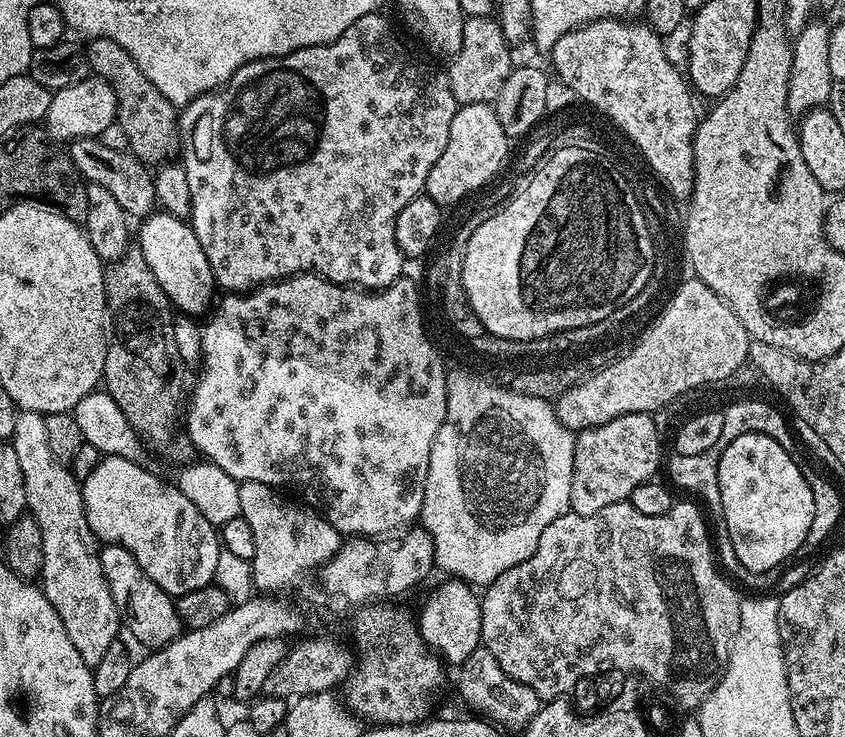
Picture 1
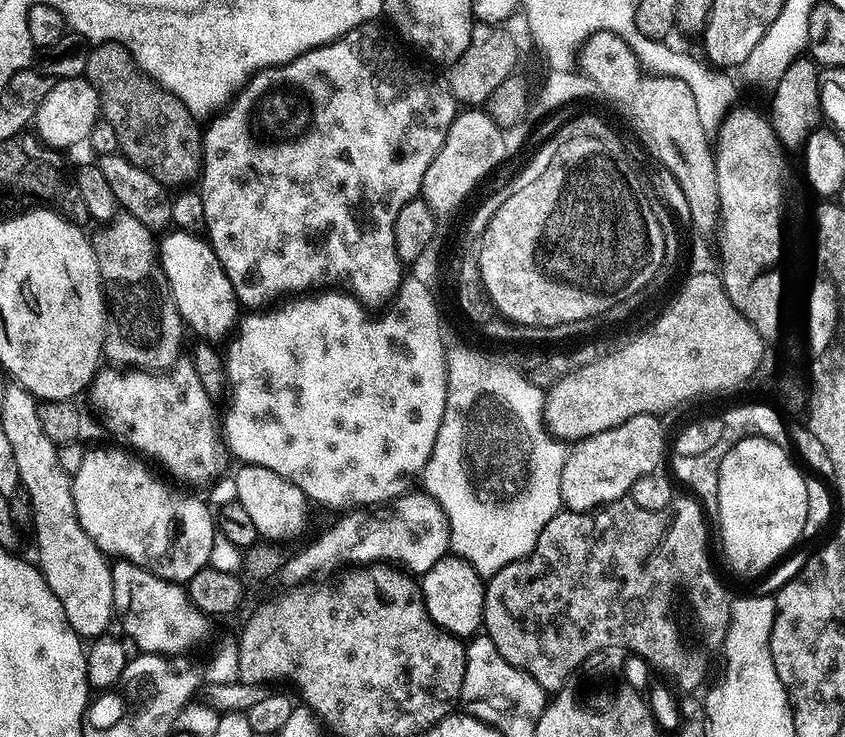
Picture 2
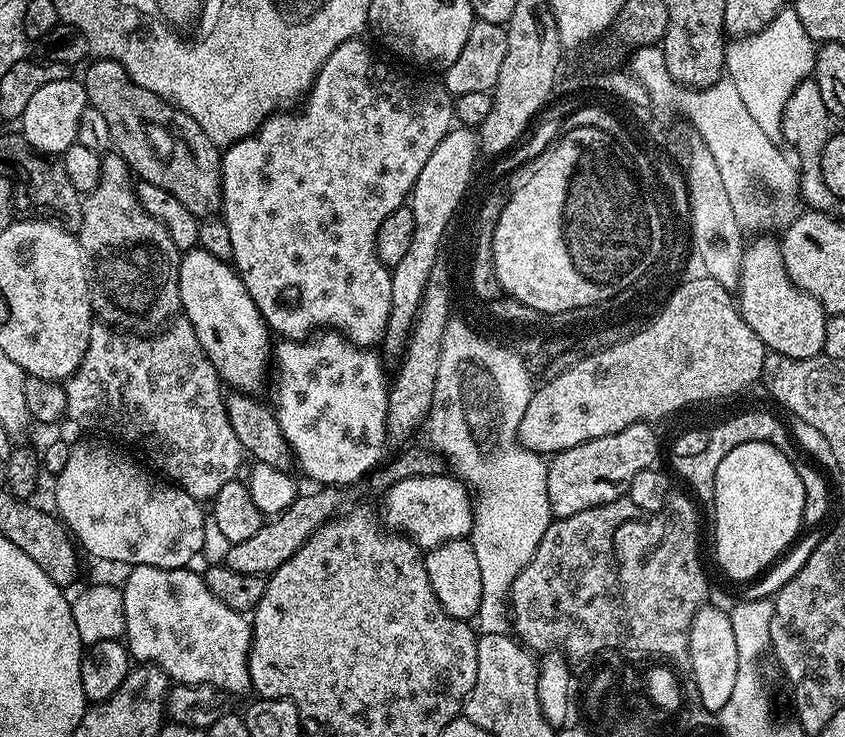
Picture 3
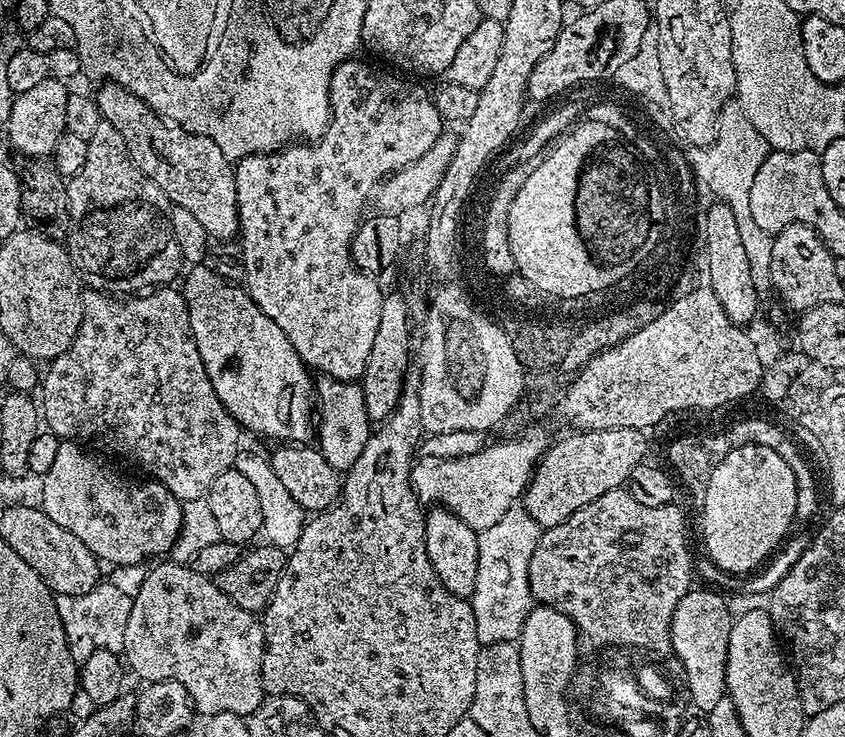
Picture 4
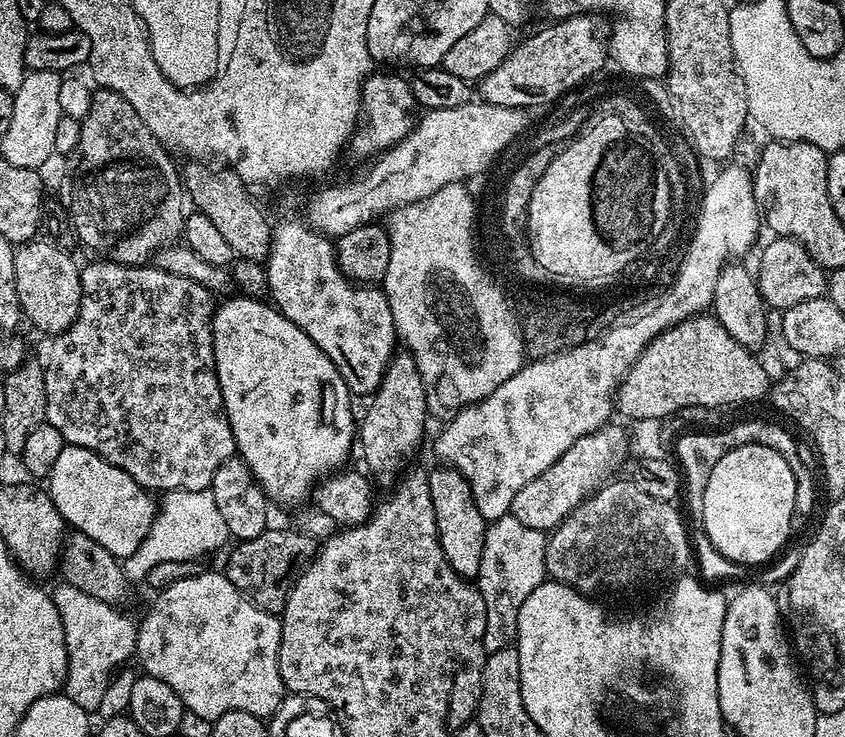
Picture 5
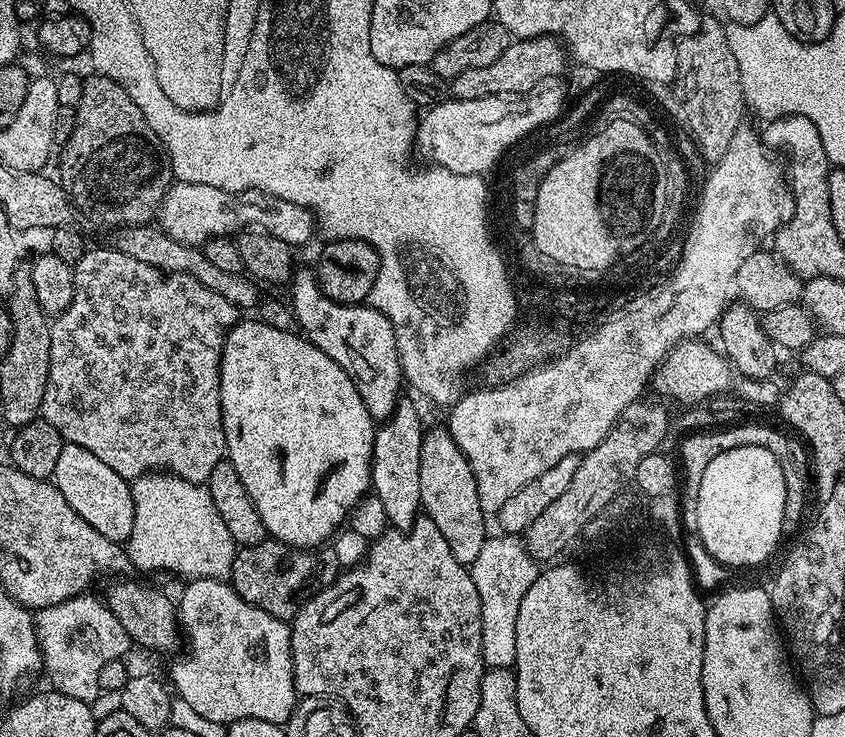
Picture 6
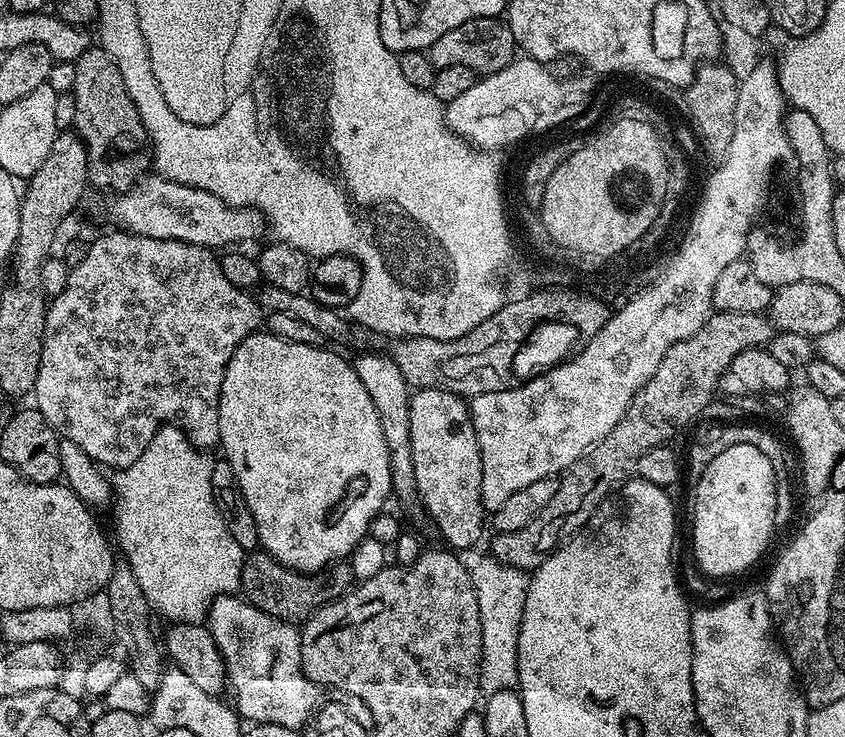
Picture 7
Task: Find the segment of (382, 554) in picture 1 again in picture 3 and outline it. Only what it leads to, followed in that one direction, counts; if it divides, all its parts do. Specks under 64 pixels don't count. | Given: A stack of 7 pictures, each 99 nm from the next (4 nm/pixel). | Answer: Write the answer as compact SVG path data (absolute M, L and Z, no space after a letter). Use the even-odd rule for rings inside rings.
M452 474L404 478L385 493L382 505L383 523L393 533L403 534L413 540L421 550L437 548L447 540L465 539L472 531L473 497L465 484Z

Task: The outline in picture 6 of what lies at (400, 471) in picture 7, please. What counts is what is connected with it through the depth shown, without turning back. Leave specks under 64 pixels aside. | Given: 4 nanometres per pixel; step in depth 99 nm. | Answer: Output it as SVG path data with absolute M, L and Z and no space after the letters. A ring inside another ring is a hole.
M311 267L304 268L301 272L299 269L293 275L290 281L291 288L290 307L296 317L299 331L314 346L318 346L318 350L322 350L322 354L334 358L334 362L338 362L338 366L342 366L342 370L346 370L346 374L356 383L358 394L362 398L362 402L366 402L366 410L372 416L373 421L383 422L390 419L394 414L397 402L402 399L400 384L405 383L404 371L400 365L400 355L396 345L394 326L390 322L390 318L386 318L386 314L382 314L367 303L339 304L330 298L326 298L318 286L315 271Z

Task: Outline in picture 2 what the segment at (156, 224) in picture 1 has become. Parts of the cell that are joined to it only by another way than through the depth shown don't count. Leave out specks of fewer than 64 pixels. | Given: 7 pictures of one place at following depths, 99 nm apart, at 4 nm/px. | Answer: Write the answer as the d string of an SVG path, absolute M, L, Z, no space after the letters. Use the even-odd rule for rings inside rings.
M172 230L168 234L165 240L159 241L158 251L180 316L191 331L193 328L200 335L201 341L217 342L238 324L238 301L234 286L230 278L226 278L226 270L222 262L218 262L207 239L181 230Z

